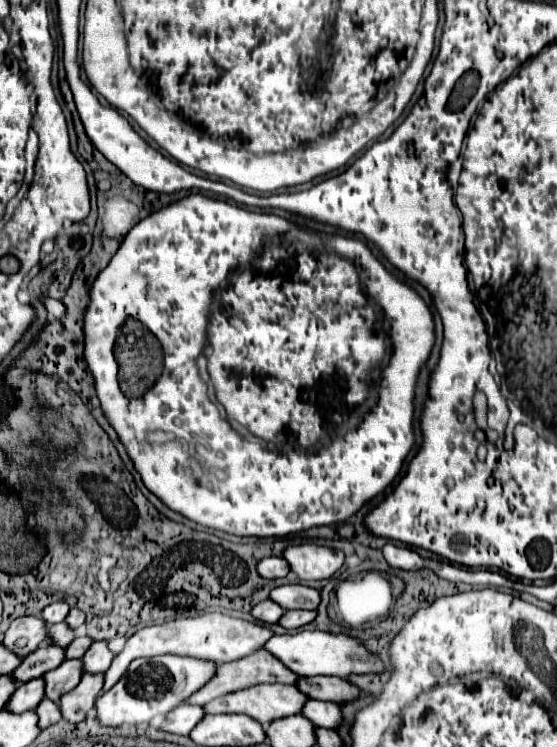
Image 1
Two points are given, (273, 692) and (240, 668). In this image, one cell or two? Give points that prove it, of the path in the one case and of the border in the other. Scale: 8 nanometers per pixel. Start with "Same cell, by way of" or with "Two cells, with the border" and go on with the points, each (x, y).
Two cells, with the border (202, 706), (217, 697), (222, 697), (227, 693), (234, 693), (253, 685), (263, 683), (295, 684)

